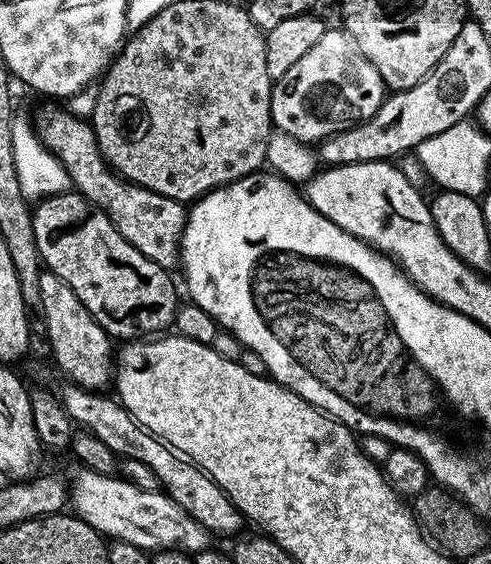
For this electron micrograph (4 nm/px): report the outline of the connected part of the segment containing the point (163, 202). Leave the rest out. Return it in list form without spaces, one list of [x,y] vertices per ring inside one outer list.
[[[46,107],[36,119],[36,130],[42,144],[66,167],[73,190],[90,202],[90,206],[102,211],[116,225],[116,229],[144,257],[156,261],[156,265],[174,269],[180,263],[182,234],[186,228],[187,204],[178,203],[163,195],[152,193],[135,183],[127,183],[121,175],[110,170],[110,164],[98,151],[94,128],[85,118],[69,109]]]

